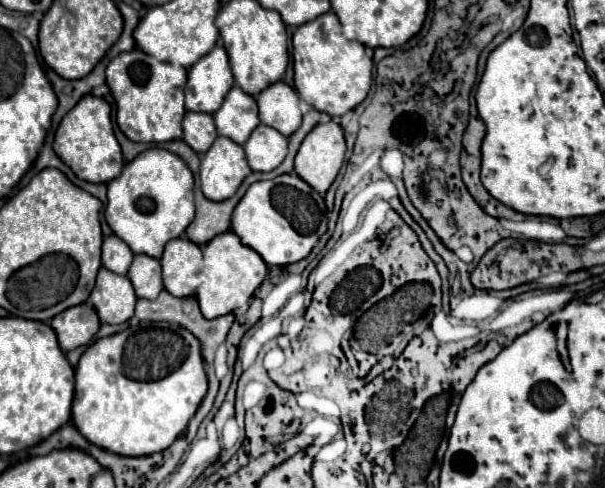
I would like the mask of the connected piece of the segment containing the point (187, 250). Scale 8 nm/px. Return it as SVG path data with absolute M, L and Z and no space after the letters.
M174 238L166 244L160 258L163 285L174 296L194 296L198 288L198 272L202 250L188 238Z

